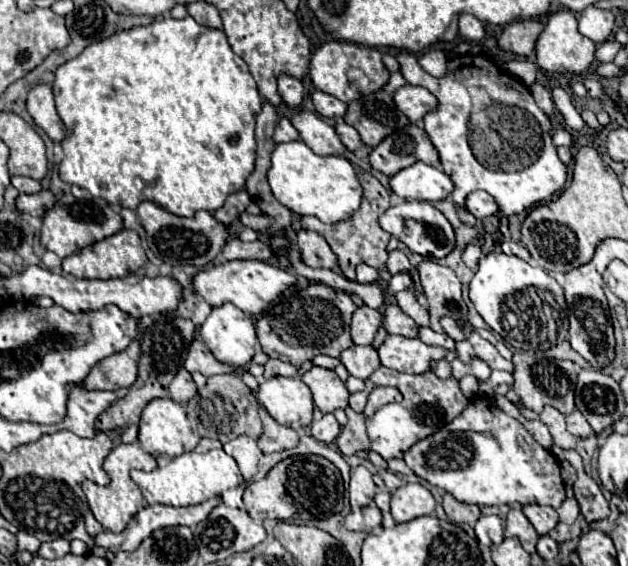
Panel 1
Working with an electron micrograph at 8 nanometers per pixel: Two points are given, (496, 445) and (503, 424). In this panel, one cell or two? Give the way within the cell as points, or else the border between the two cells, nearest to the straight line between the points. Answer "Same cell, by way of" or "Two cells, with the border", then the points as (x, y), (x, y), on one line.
Same cell, by way of (492, 450), (504, 455)

